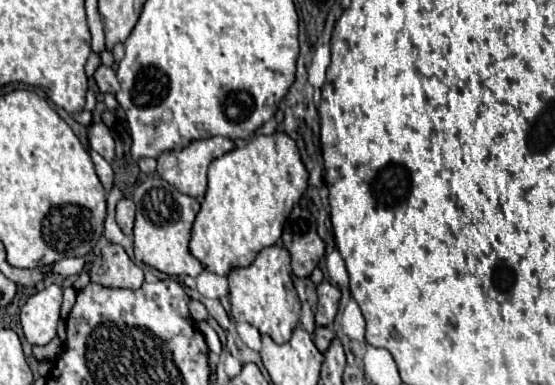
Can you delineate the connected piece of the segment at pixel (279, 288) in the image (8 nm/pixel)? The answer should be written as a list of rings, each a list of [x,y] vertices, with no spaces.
[[[280,244],[264,248],[250,266],[234,268],[228,274],[230,288],[230,308],[232,318],[236,322],[248,322],[260,330],[260,334],[268,334],[274,342],[288,342],[292,330],[298,326],[300,300],[292,284],[290,276],[290,254]]]

